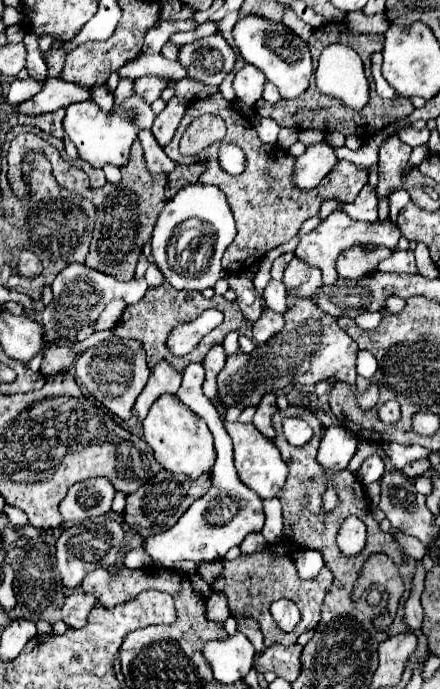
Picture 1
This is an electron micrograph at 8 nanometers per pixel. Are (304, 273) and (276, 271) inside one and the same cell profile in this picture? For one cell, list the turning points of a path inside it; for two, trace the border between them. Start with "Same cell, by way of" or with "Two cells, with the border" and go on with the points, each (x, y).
Two cells, with the border (283, 282), (284, 272), (288, 267), (288, 264), (290, 264), (290, 262), (292, 261), (292, 258), (295, 257)

